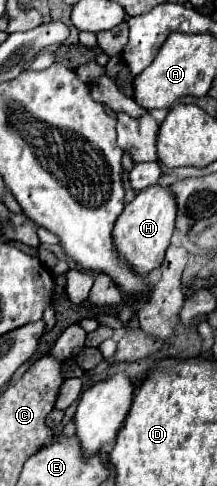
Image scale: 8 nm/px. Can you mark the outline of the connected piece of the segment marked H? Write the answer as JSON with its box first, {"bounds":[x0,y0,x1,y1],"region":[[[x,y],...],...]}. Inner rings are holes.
{"bounds":[113,185,177,275],"region":[[[151,185],[149,189],[141,191],[131,203],[127,203],[123,213],[117,217],[113,241],[117,243],[117,251],[129,259],[129,265],[133,271],[137,271],[137,275],[147,275],[149,271],[161,267],[175,229],[175,213],[177,205],[171,191],[159,185]]]}

